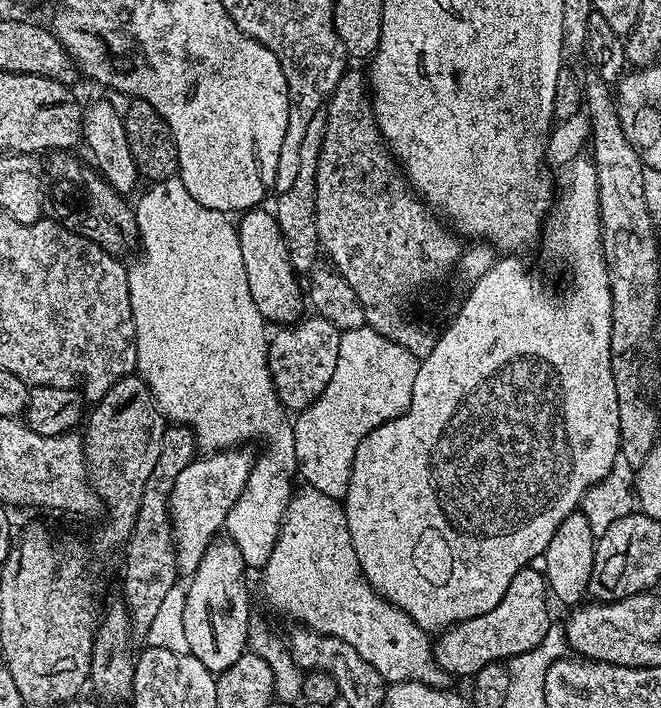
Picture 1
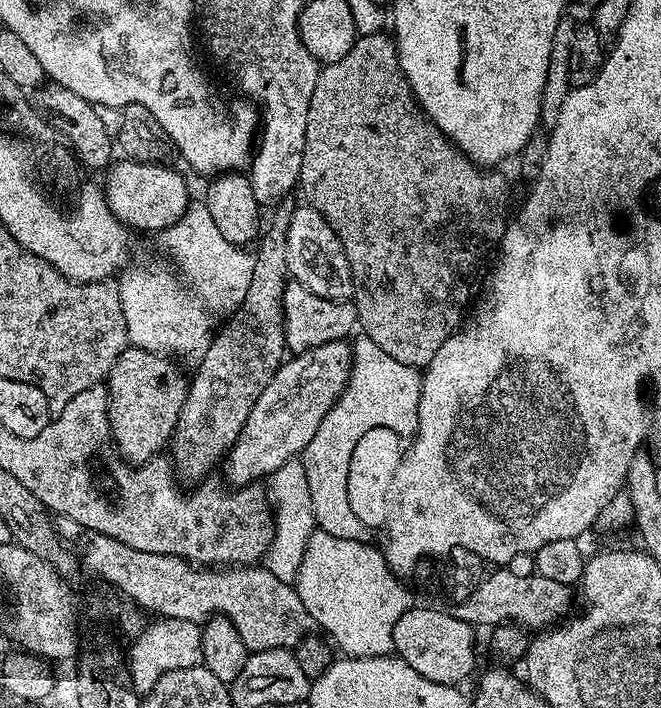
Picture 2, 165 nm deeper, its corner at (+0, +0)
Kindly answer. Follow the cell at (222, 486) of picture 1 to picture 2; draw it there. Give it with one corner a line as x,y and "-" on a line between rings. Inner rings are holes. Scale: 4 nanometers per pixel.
347,339
326,342
305,352
289,355
267,383
266,390
258,394
258,402
254,402
254,410
250,410
250,418
246,418
246,426
228,449
222,464
225,476
223,479
232,486
252,486
271,476
272,472
282,467
287,460
297,459
310,438
314,438
314,434
318,432
318,426
322,426
322,418
326,418
338,397
344,393
351,363
352,345

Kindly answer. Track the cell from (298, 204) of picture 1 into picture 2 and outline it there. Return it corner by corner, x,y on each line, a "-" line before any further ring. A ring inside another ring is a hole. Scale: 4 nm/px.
291,199
284,200
271,211
272,218
266,216
261,219
261,236
254,248
254,275
250,278
250,287
246,289
246,298
239,313
240,321
226,325
221,332
219,329
213,335
206,354
195,365
196,373
191,373
186,402
182,402
182,414
178,414
178,422
174,426
170,441
170,463
181,481
203,481
211,473
208,471
225,459
228,449
246,426
246,418
250,418
250,410
254,410
258,394
266,390
267,383
286,358
288,351
284,328
284,294
290,279
286,266
286,232
295,207

